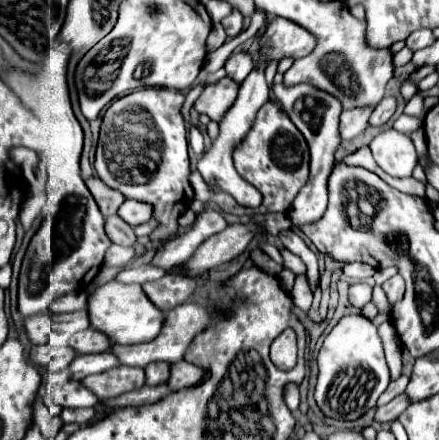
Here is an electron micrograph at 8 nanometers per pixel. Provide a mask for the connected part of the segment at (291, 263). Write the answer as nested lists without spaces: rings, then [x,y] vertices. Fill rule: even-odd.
[[[280,249],[280,253],[282,253],[282,259],[284,259],[284,267],[288,267],[288,269],[292,269],[296,275],[300,275],[300,273],[304,273],[306,271],[306,265],[304,265],[304,261],[298,257],[298,255],[294,255],[294,253],[290,253],[288,249]]]

